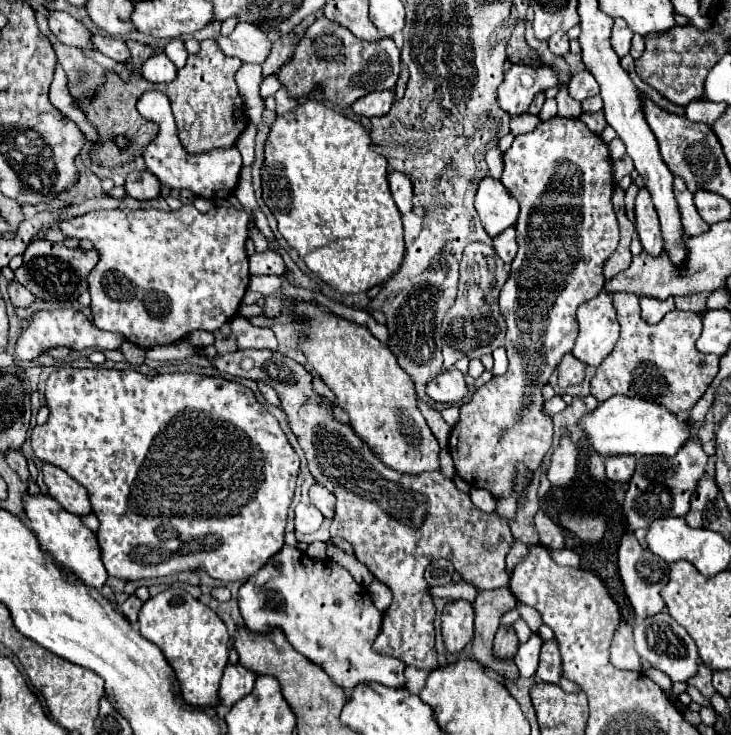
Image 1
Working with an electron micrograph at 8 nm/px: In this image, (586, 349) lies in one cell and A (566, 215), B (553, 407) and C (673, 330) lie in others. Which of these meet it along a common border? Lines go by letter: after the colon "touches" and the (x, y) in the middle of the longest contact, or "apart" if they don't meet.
A: touches (578, 321)
B: apart
C: touches (619, 330)

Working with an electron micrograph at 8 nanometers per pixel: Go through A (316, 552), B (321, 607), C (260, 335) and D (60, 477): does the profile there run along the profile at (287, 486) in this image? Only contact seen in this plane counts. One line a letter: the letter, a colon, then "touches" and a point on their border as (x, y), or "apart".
A: apart
B: touches (263, 564)
C: apart
D: touches (74, 480)

